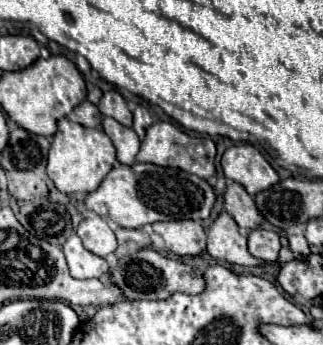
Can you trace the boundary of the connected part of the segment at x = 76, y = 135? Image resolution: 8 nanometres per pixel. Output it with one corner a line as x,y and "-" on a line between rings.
63,118
51,142
51,150
47,158
47,174
55,182
57,190
65,194
87,194
93,192
103,182
103,178
113,168
115,160
117,160
115,146
103,130
85,128
81,124

